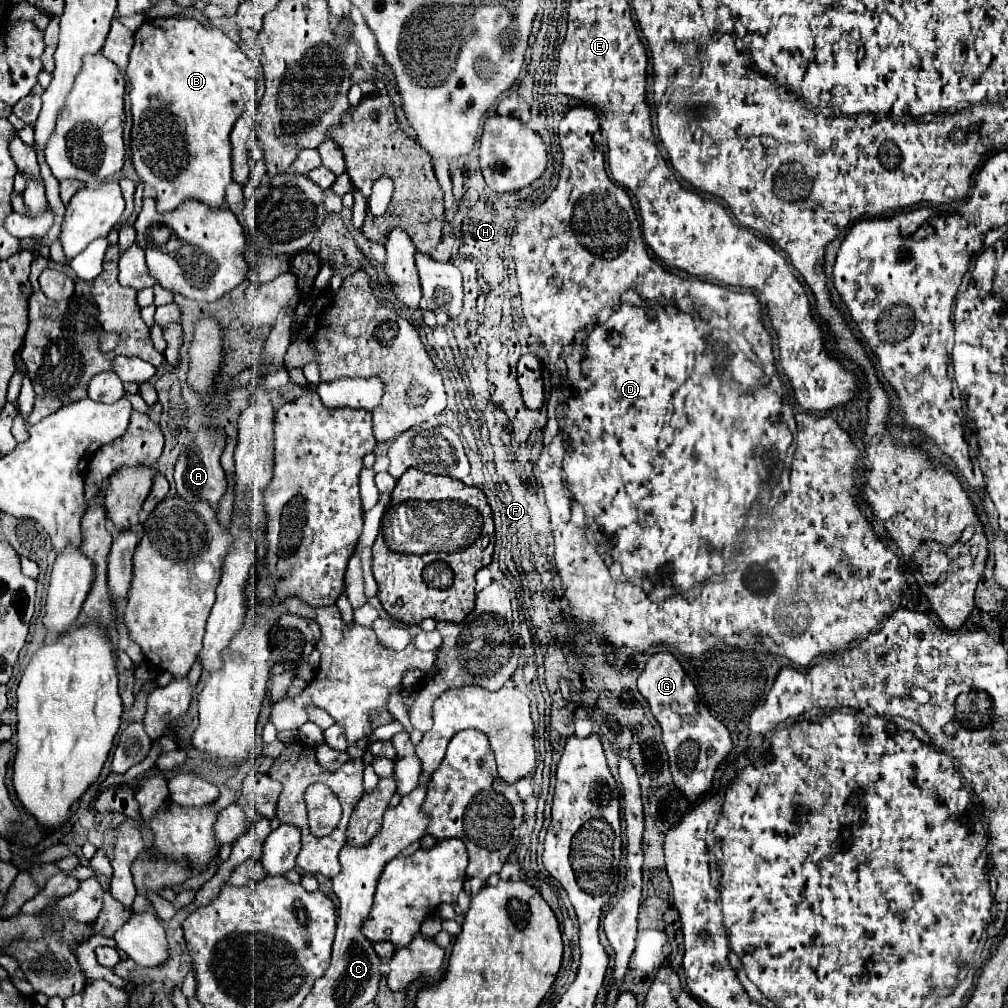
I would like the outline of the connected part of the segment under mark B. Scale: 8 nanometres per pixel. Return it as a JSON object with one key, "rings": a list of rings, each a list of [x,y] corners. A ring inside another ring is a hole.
{"rings":[[[155,19],[155,21],[145,21],[141,25],[141,29],[135,33],[135,45],[133,45],[133,51],[129,55],[127,75],[129,75],[129,85],[131,85],[129,99],[131,99],[131,115],[133,115],[131,161],[133,161],[133,167],[135,167],[137,175],[139,175],[139,179],[155,195],[157,211],[159,213],[175,211],[187,199],[201,201],[201,203],[205,203],[211,209],[223,209],[223,205],[225,205],[225,191],[233,183],[233,175],[231,175],[231,139],[229,139],[229,135],[231,135],[233,125],[239,119],[245,103],[255,99],[255,75],[257,75],[255,63],[239,49],[239,45],[235,41],[231,41],[219,29],[207,29],[207,27],[199,25],[193,19]]]}

